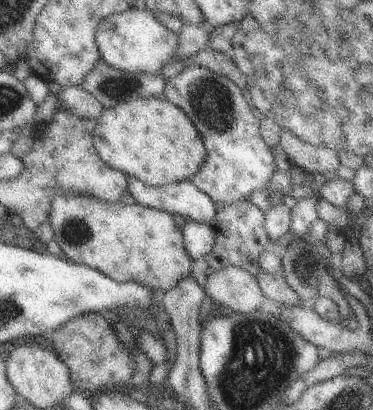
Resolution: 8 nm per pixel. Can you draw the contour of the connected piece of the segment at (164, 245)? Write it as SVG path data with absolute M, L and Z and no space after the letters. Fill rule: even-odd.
M56 195L51 204L49 222L55 232L54 239L66 259L96 268L112 276L112 280L138 282L164 294L190 276L194 260L186 252L183 230L174 223L170 213L138 203L126 204L122 201L106 202L96 197Z

